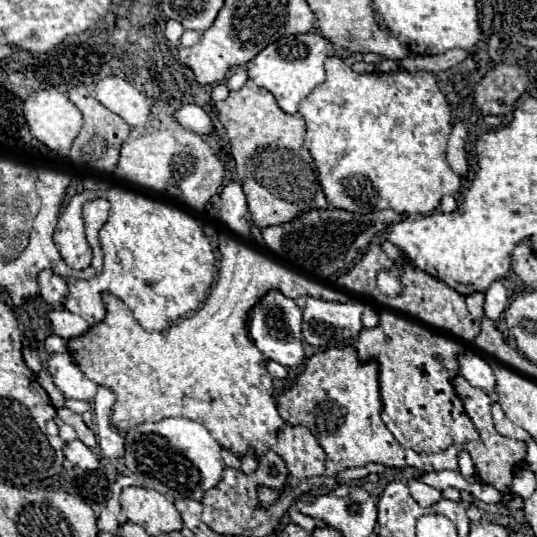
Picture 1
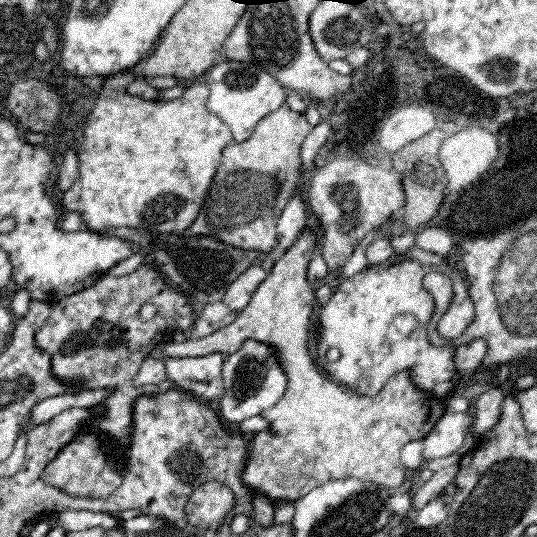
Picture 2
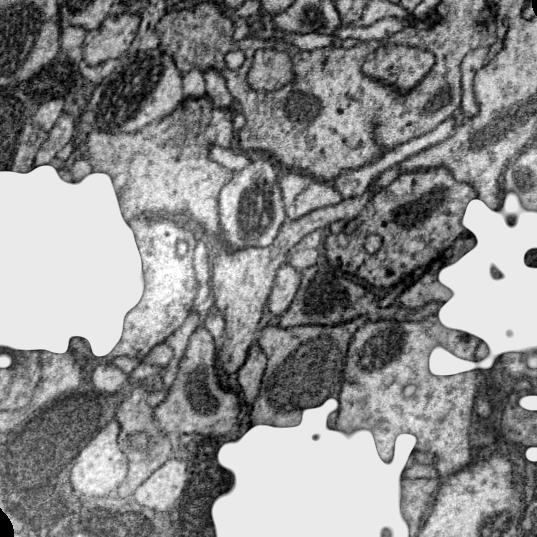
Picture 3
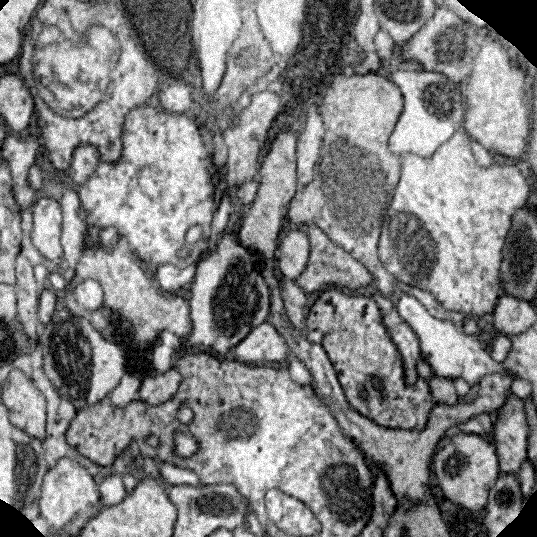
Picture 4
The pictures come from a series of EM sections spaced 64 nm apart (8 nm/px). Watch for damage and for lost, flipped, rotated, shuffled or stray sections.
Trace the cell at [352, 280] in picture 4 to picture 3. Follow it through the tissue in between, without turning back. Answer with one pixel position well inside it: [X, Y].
[321, 300]

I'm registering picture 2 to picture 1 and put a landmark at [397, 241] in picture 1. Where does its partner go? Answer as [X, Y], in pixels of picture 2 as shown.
[124, 259]

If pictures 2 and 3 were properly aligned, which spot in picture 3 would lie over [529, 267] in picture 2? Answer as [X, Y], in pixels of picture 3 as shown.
[10, 375]

